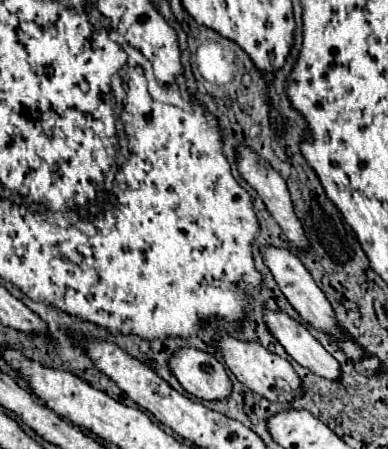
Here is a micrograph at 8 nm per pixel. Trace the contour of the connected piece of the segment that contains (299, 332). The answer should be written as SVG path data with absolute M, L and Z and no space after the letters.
M264 309L264 321L294 361L298 361L302 367L310 369L314 375L320 375L324 379L340 379L340 363L308 333L304 325L300 325L282 311L268 309Z

